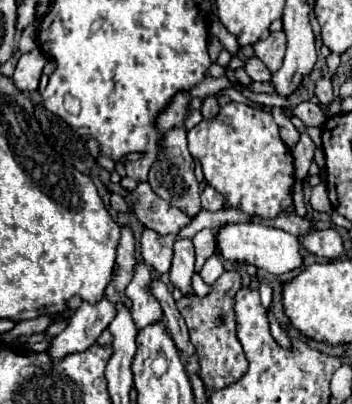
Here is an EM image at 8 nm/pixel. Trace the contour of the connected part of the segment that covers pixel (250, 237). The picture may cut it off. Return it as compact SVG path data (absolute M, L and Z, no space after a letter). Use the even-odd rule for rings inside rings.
M238 222L238 224L224 224L216 232L216 244L218 244L218 254L224 260L232 262L248 262L256 268L264 268L270 274L284 274L294 268L302 266L302 256L300 256L300 242L296 236L264 226L264 224L252 224L252 222Z

